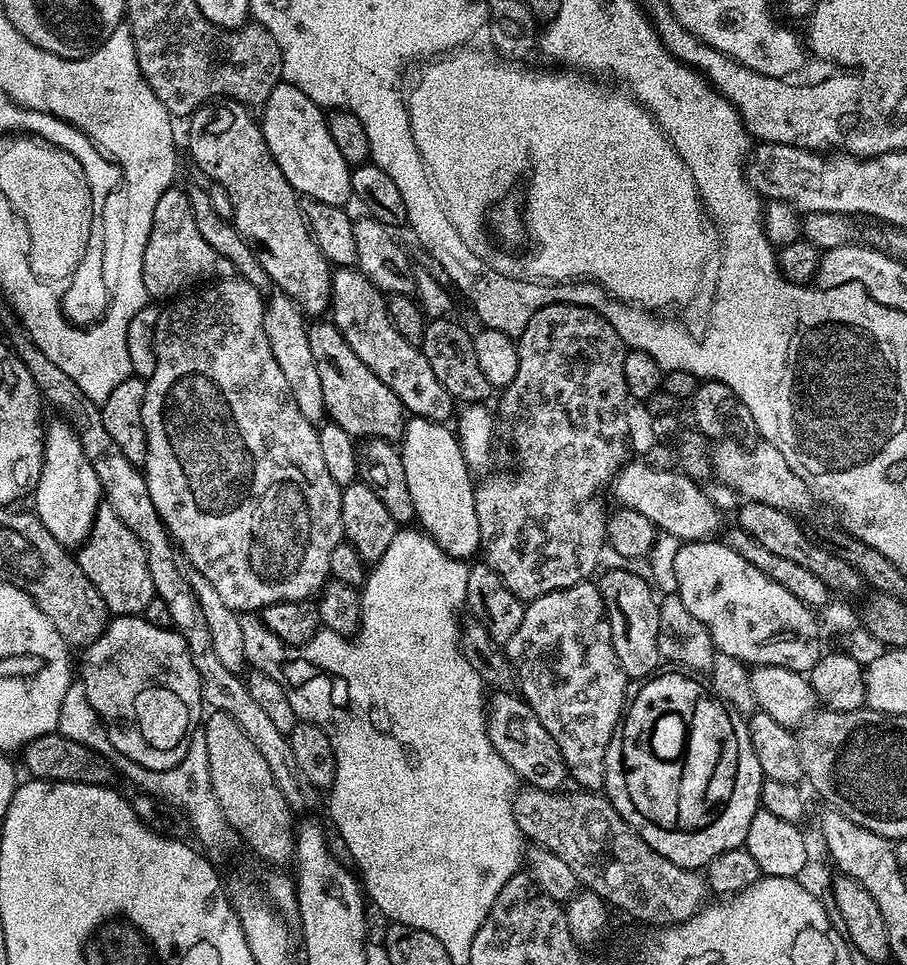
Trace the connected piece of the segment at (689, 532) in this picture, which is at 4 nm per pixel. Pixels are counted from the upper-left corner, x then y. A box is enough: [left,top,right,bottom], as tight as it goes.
[614,462,722,542]

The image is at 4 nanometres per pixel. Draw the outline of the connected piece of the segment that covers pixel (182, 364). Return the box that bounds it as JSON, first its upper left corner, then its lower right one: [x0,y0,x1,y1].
[142,278,344,614]

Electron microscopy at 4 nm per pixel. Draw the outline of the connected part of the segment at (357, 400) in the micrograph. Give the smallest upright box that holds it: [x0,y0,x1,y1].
[307,322,406,442]

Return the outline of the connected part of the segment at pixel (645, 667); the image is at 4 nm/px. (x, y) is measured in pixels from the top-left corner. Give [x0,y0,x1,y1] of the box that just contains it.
[598,568,662,682]

